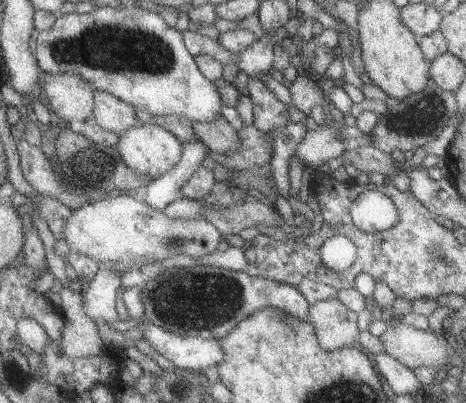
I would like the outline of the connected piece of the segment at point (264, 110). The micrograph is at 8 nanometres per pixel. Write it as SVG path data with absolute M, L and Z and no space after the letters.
M250 79L248 89L256 107L256 127L266 134L272 134L279 126L286 126L291 105L286 105L264 82Z

